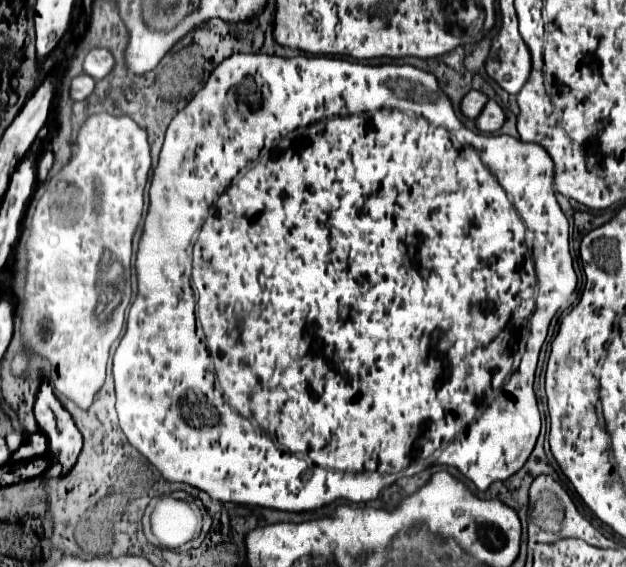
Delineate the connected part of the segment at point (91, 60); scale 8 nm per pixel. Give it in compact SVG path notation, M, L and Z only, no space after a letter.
M106 48L92 50L84 60L84 72L96 80L106 78L112 70L114 70L114 58L112 58L112 52Z

